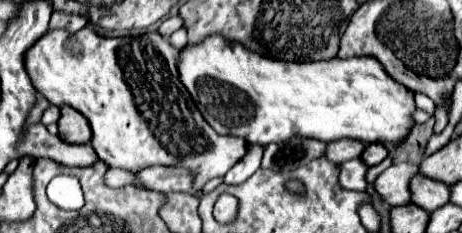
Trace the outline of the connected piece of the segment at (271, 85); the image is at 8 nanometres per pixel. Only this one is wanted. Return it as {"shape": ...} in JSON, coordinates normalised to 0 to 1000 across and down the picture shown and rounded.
{"shape":[[[455,155],[437,189],[407,189],[390,223],[385,300],[394,361],[407,378],[446,524],[468,567],[519,584],[537,618],[576,627],[584,609],[628,601],[628,584],[654,584],[697,609],[762,592],[788,618],[814,609],[831,627],[861,627],[896,549],[896,403],[883,378],[870,378],[857,343],[844,343],[835,300],[805,240],[641,275],[567,249],[515,180],[494,180],[481,155]]]}

